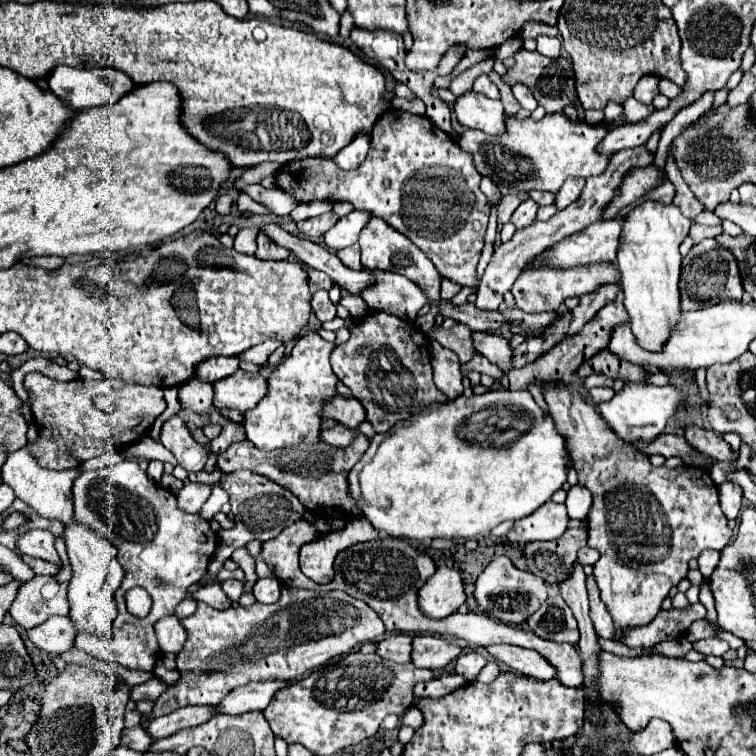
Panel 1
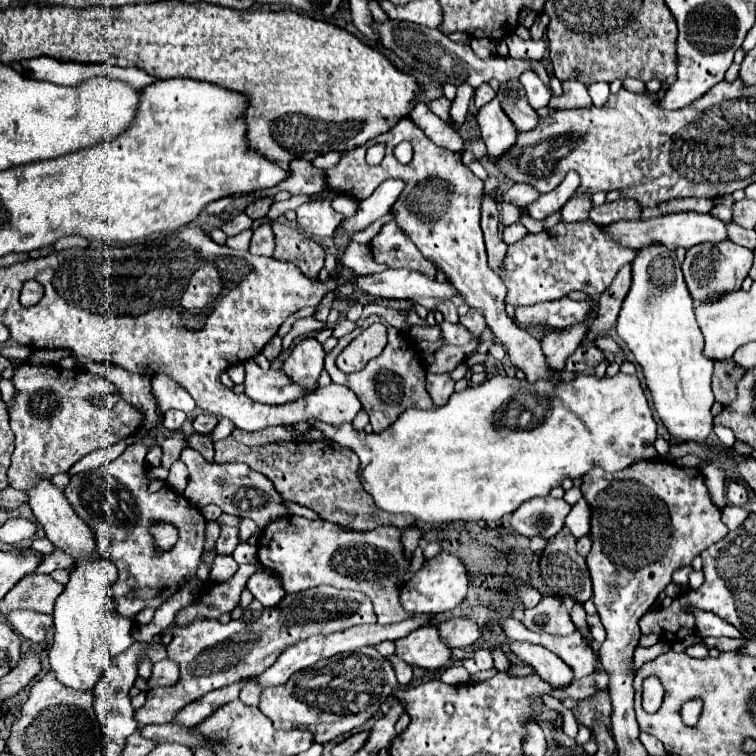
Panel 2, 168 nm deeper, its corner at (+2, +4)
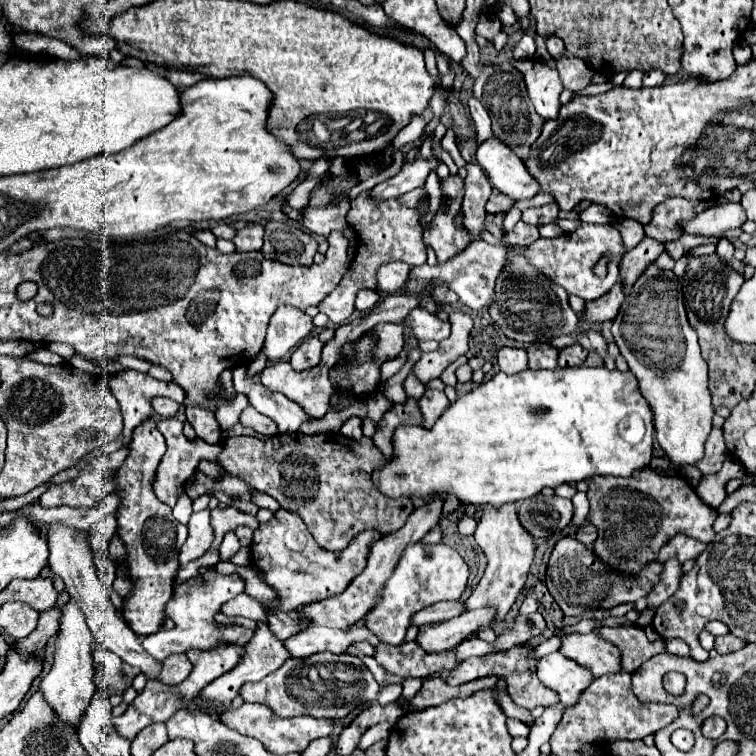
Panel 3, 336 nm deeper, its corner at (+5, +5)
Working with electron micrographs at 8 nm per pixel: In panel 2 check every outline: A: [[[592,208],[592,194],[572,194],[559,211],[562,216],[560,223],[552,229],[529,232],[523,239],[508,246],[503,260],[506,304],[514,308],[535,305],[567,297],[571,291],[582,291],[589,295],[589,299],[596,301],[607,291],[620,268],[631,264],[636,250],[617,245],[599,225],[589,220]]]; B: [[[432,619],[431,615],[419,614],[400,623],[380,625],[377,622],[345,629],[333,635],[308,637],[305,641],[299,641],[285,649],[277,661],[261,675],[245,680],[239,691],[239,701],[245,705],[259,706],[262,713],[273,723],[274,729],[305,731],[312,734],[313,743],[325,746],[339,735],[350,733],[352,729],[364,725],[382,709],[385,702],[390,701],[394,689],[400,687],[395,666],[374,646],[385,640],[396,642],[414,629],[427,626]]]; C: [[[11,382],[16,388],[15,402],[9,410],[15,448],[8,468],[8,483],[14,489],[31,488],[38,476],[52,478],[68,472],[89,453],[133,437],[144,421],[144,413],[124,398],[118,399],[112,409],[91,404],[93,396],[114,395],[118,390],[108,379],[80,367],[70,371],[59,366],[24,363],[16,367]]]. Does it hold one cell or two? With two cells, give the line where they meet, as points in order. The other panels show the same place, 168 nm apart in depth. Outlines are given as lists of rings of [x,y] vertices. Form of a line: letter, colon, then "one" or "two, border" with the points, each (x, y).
A: two, border (589, 220), (575, 222), (561, 222)
B: two, border (373, 646), (333, 654), (299, 669), (283, 684), (266, 688), (261, 693), (259, 705)
C: one

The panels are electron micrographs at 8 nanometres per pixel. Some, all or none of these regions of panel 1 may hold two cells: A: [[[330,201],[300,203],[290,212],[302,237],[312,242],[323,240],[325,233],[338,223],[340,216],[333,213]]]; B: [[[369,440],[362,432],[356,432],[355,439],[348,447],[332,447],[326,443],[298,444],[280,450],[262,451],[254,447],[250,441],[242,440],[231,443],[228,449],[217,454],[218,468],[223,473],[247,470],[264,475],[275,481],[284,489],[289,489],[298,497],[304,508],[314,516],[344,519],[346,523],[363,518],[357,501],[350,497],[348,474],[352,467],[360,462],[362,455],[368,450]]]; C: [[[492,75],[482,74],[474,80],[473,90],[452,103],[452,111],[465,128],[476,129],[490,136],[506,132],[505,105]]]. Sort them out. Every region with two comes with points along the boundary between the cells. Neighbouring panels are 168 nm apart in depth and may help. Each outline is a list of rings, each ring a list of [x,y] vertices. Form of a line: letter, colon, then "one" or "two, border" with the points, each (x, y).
A: two, border (330, 211), (300, 220), (297, 223)
B: one
C: two, border (473, 89), (476, 93), (500, 100)

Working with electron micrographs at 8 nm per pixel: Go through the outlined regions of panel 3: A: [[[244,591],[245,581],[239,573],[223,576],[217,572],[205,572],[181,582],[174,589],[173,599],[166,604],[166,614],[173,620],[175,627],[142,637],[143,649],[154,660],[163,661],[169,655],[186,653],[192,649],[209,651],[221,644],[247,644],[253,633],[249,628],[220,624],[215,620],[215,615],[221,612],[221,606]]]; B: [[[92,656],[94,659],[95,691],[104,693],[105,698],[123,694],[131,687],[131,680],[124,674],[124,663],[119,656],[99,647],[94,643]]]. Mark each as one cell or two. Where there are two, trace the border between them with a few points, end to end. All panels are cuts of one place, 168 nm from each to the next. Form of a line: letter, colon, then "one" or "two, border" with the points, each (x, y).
A: one
B: one

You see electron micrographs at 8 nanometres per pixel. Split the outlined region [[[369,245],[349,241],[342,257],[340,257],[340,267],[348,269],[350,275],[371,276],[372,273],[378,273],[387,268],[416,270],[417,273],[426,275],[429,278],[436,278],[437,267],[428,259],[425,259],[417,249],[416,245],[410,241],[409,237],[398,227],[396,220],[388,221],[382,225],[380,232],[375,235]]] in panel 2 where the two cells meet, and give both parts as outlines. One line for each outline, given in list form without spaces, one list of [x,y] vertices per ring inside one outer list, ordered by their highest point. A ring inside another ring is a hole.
[[[396,220],[382,225],[380,232],[370,241],[369,251],[376,263],[387,268],[416,270],[429,278],[436,278],[437,267],[425,259],[410,241],[409,237],[398,227]]]
[[[349,241],[342,257],[340,257],[340,267],[348,269],[350,275],[371,276],[372,273],[378,273],[387,269],[387,265],[376,263],[372,258],[369,245]]]

